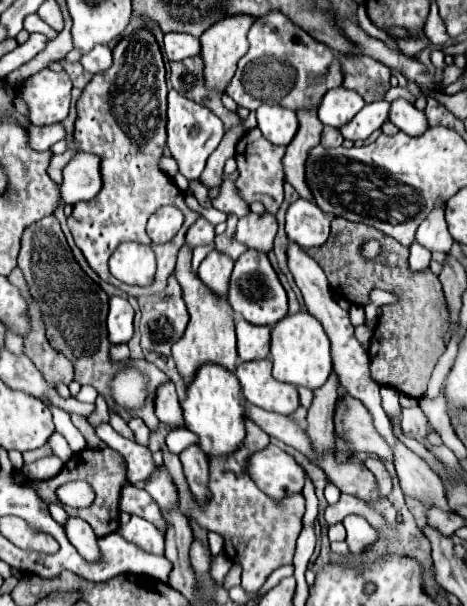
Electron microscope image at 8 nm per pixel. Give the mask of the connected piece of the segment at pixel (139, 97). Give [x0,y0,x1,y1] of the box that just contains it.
[68,30,202,296]

